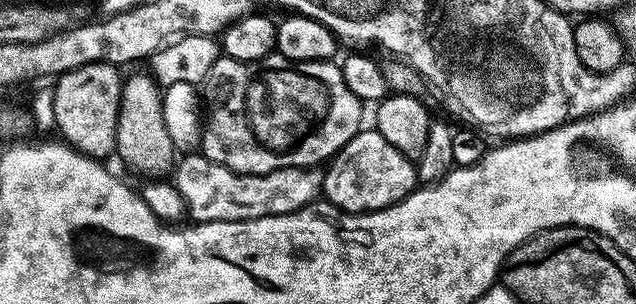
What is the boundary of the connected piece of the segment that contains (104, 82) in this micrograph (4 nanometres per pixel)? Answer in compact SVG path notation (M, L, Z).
M91 64L81 66L79 69L69 70L67 73L61 75L54 81L53 89L53 105L54 105L54 117L56 118L55 128L57 132L60 132L62 139L66 143L70 144L72 148L75 148L78 152L83 152L87 156L91 156L94 160L103 162L108 158L107 155L112 155L115 152L115 139L117 138L117 118L119 117L119 103L121 102L121 90L123 89L123 80L121 75L119 76L120 69L114 64Z

